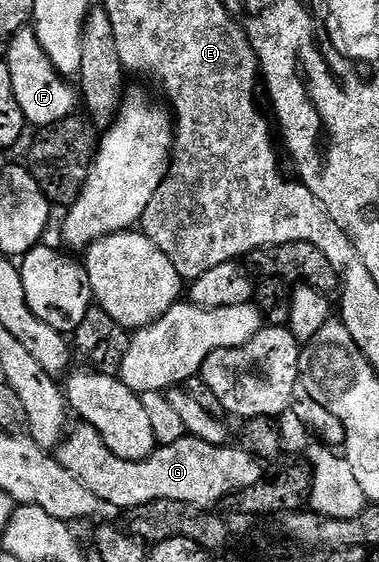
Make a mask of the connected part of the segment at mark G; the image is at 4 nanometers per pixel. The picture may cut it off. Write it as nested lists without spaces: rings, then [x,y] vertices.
[[[78,422],[76,426],[74,431],[72,428],[66,434],[61,446],[56,448],[55,457],[63,465],[63,469],[67,469],[67,473],[74,475],[83,485],[87,485],[87,489],[91,489],[91,493],[95,493],[95,497],[102,504],[110,503],[113,507],[128,509],[147,505],[151,501],[166,499],[167,501],[189,502],[197,507],[209,509],[213,507],[212,503],[217,503],[228,495],[229,498],[236,496],[237,492],[255,485],[263,477],[262,460],[255,458],[251,453],[242,451],[237,445],[216,447],[207,445],[207,441],[202,439],[186,437],[166,447],[158,446],[152,455],[136,463],[127,461],[123,457],[115,457],[115,453],[107,449],[101,434],[89,423]]]

